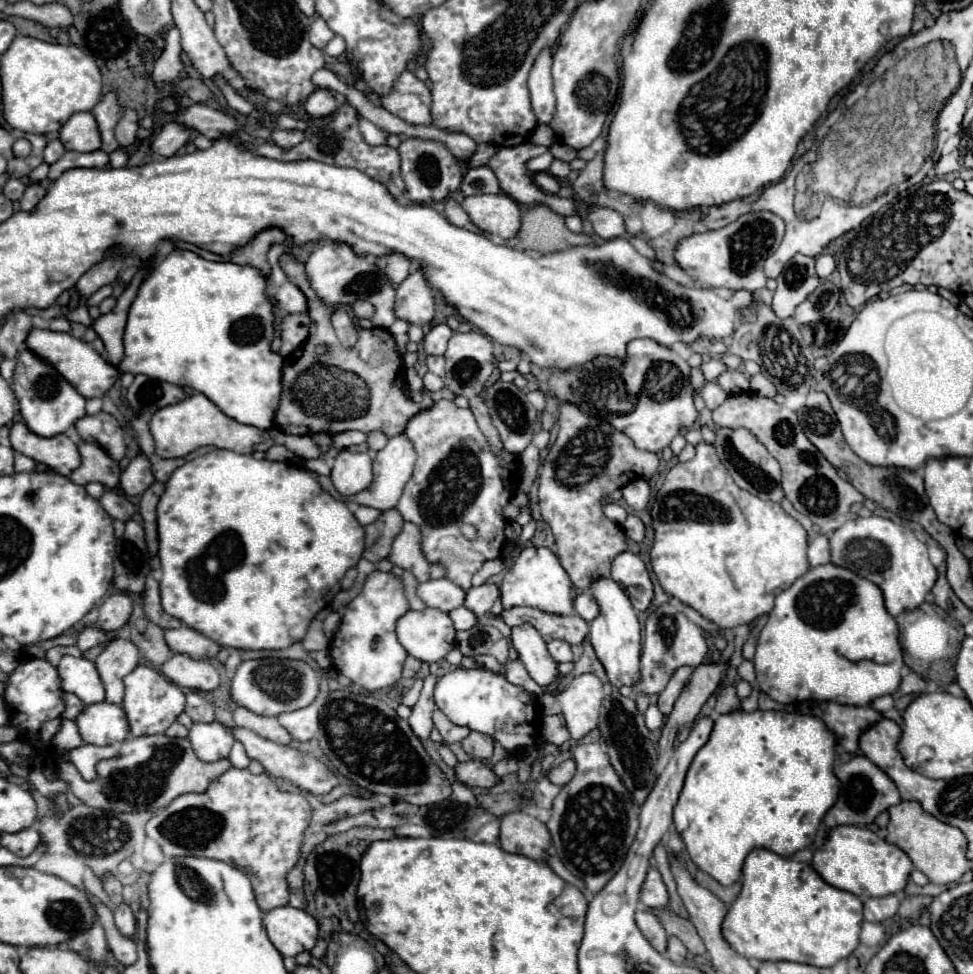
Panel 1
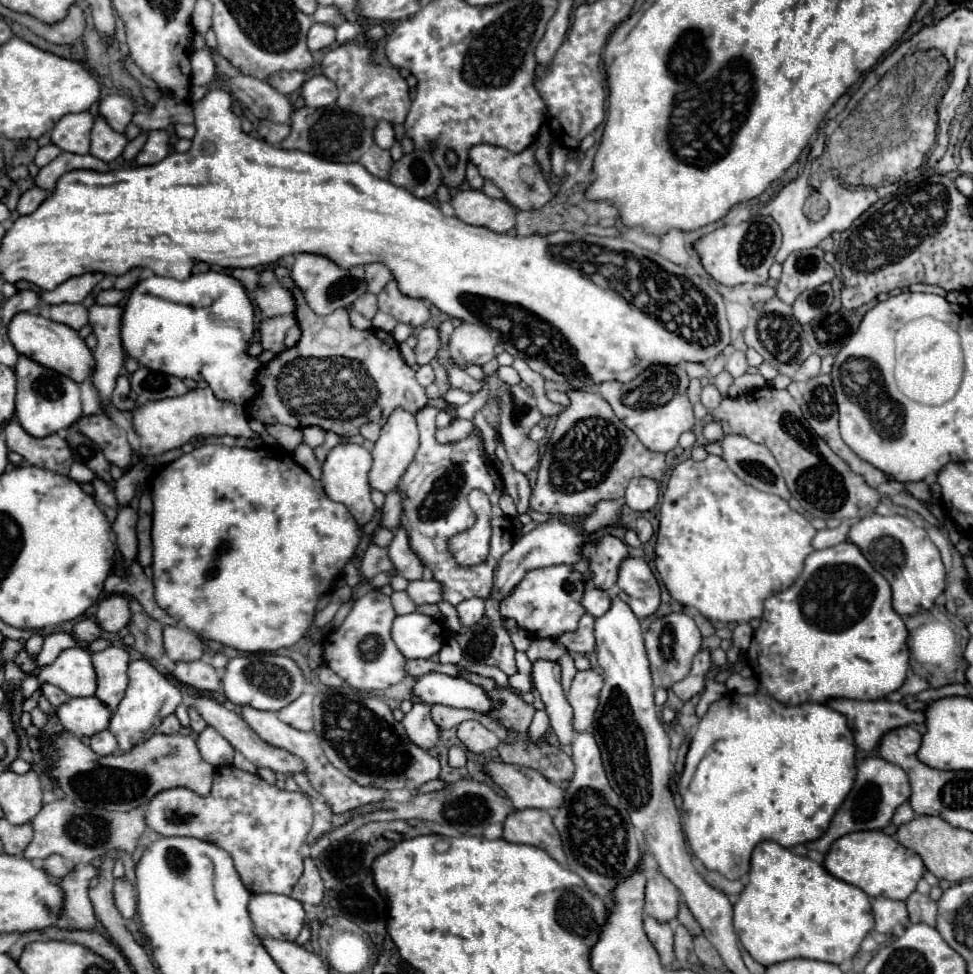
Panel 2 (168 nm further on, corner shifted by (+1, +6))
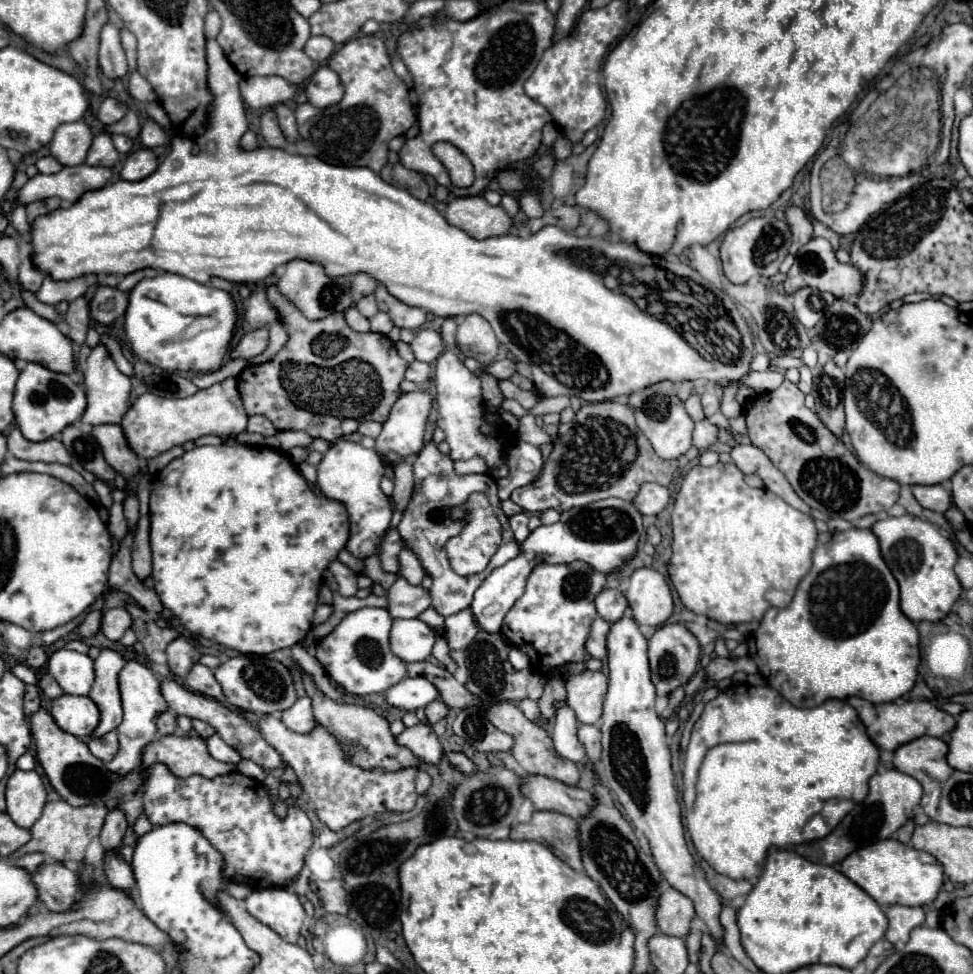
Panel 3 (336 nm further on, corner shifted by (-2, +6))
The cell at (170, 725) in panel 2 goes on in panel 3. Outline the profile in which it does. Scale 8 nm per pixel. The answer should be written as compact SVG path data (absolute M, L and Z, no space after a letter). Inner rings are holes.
M174 711L162 713L162 715L158 717L158 733L162 733L162 735L172 735L172 733L176 733L176 729L178 729L176 717L178 717L178 715L176 715Z

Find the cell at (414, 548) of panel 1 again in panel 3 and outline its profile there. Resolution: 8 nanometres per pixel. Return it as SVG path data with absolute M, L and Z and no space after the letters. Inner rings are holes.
M404 547L404 549L400 551L400 555L398 555L398 561L400 561L400 571L398 571L398 575L404 577L404 579L406 579L408 583L412 583L412 585L420 585L422 579L426 577L426 571L422 569L418 557L416 557L408 547Z

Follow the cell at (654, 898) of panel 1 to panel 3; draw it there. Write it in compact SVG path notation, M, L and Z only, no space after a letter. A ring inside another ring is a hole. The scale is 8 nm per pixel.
M668 887L656 903L656 923L658 929L666 935L684 937L690 929L690 921L694 917L694 905L692 901L676 891L674 887Z

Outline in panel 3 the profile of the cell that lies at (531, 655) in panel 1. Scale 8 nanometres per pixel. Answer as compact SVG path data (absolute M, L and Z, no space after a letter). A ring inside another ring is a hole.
M562 701L556 703L556 717L554 717L554 731L552 731L552 741L556 751L574 763L584 763L584 747L576 737L578 733L578 719L572 707Z

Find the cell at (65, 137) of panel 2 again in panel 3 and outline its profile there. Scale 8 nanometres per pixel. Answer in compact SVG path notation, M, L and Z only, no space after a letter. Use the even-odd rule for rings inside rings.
M86 121L62 123L50 141L50 151L56 155L56 159L60 159L62 165L84 163L92 139L94 133Z

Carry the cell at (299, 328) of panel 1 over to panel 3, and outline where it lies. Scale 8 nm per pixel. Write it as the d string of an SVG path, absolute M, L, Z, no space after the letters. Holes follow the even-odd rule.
M262 327L262 329L256 329L252 333L246 333L230 357L244 357L250 361L252 357L260 355L266 347L268 347L268 329Z

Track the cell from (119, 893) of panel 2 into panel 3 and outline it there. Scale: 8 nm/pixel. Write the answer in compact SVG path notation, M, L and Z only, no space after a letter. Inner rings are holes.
M118 851L106 853L104 869L106 869L106 877L108 877L110 887L132 897L132 891L134 891L134 885L136 885L134 873L132 873L132 867L122 859L122 855Z

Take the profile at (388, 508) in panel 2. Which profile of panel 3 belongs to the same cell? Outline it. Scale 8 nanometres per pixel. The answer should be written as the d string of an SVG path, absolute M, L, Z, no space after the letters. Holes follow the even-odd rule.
M402 461L394 465L394 493L392 503L398 511L404 511L414 491L414 479L412 479L412 461Z

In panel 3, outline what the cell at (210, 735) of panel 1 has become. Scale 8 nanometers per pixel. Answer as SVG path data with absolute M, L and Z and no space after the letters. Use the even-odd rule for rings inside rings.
M214 733L212 737L208 737L208 739L206 739L206 745L208 745L208 753L210 753L216 761L236 765L236 763L242 759L242 757L238 755L238 751L236 751L234 747L226 745L218 733Z

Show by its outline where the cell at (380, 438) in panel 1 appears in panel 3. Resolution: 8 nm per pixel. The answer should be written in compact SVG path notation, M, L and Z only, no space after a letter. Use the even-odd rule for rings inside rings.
M364 421L364 423L360 423L360 429L358 429L360 435L368 435L374 439L380 435L380 431L382 431L382 425L376 421Z

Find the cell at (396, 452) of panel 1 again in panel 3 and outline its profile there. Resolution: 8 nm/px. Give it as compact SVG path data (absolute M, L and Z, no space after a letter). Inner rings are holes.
M414 391L414 393L404 393L392 407L388 421L384 423L382 433L376 437L376 453L384 459L388 453L398 453L402 459L414 457L422 447L424 447L424 429L428 421L428 413L432 407L432 397L430 393L424 391Z

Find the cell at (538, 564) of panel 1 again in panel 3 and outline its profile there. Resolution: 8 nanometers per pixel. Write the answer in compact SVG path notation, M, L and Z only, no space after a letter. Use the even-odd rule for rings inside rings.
M538 565L532 575L528 577L526 591L524 595L512 605L512 609L504 617L502 625L502 635L510 639L512 645L522 647L522 651L530 657L532 669L540 671L546 675L550 669L560 667L564 663L572 661L582 661L584 659L584 641L588 639L590 623L596 619L596 607L594 607L594 597L602 591L606 583L606 575L592 569L592 567L580 567L580 571L574 571L568 565Z

